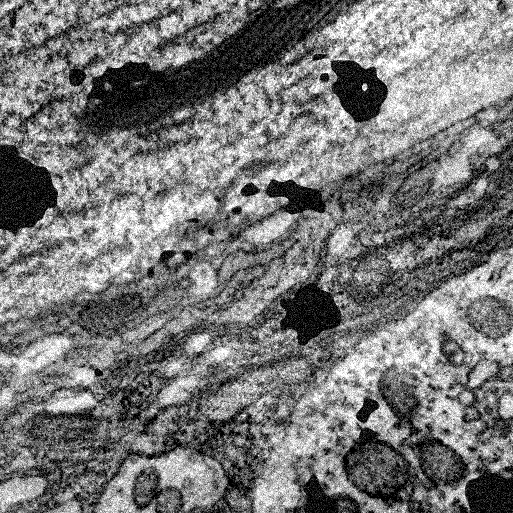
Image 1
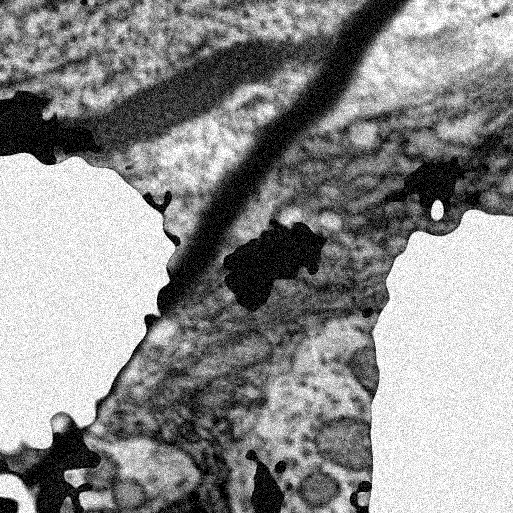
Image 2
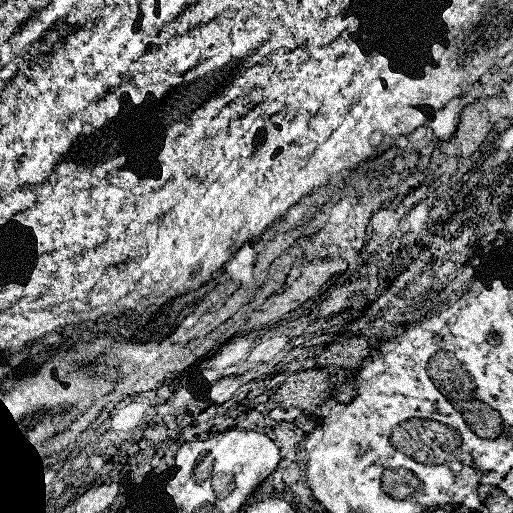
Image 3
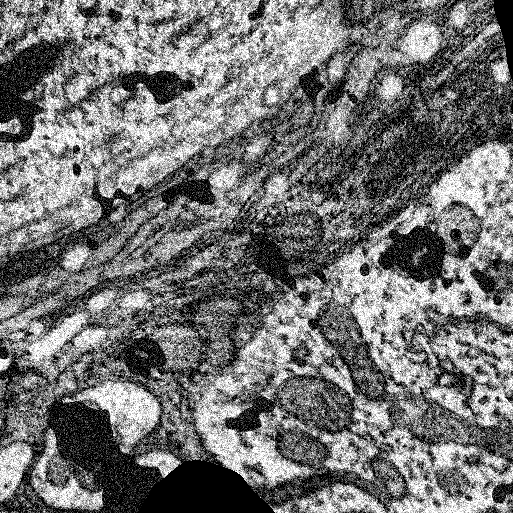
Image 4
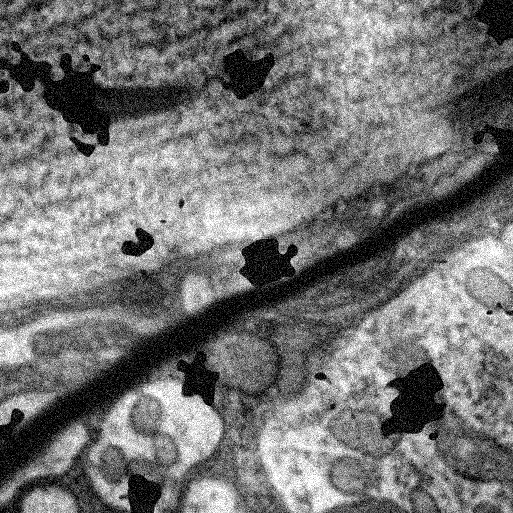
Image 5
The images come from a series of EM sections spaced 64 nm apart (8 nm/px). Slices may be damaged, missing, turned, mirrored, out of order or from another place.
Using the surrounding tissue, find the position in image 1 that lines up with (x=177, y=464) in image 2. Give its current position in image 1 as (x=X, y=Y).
(x=211, y=470)

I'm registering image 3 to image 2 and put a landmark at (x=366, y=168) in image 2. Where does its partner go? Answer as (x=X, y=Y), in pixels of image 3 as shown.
(x=447, y=152)

